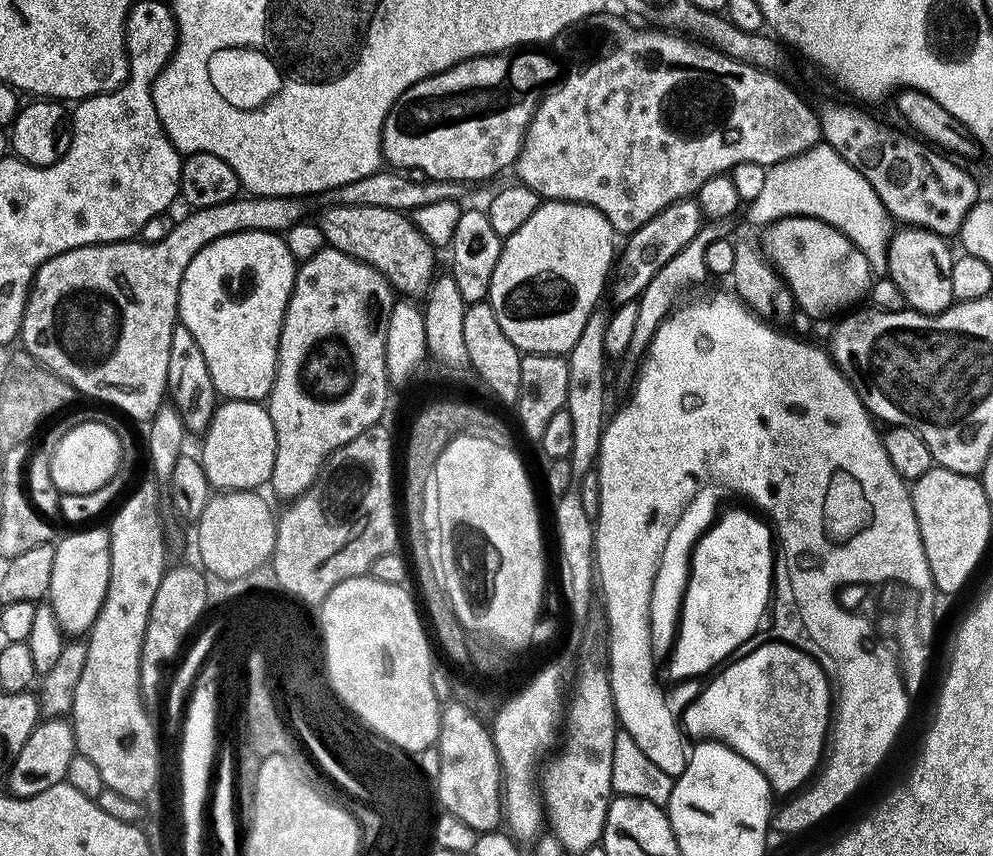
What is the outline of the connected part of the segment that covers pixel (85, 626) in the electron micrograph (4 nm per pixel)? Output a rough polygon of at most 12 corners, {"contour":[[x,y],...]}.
{"contour":[[108,528],[55,545],[46,600],[84,634],[110,582]]}

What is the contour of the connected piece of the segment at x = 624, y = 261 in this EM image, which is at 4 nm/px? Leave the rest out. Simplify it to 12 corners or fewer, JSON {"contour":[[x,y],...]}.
{"contour":[[697,199],[676,200],[627,237],[597,311],[639,299],[696,236]]}

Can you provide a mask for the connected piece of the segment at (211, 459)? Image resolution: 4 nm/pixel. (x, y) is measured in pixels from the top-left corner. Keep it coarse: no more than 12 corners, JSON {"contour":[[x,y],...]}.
{"contour":[[225,399],[202,433],[211,487],[271,481],[274,422],[254,400]]}

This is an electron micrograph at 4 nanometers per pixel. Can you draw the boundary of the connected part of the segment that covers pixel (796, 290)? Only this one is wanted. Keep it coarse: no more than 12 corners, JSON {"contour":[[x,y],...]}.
{"contour":[[783,216],[764,255],[801,313],[869,295],[866,254],[813,216]]}

